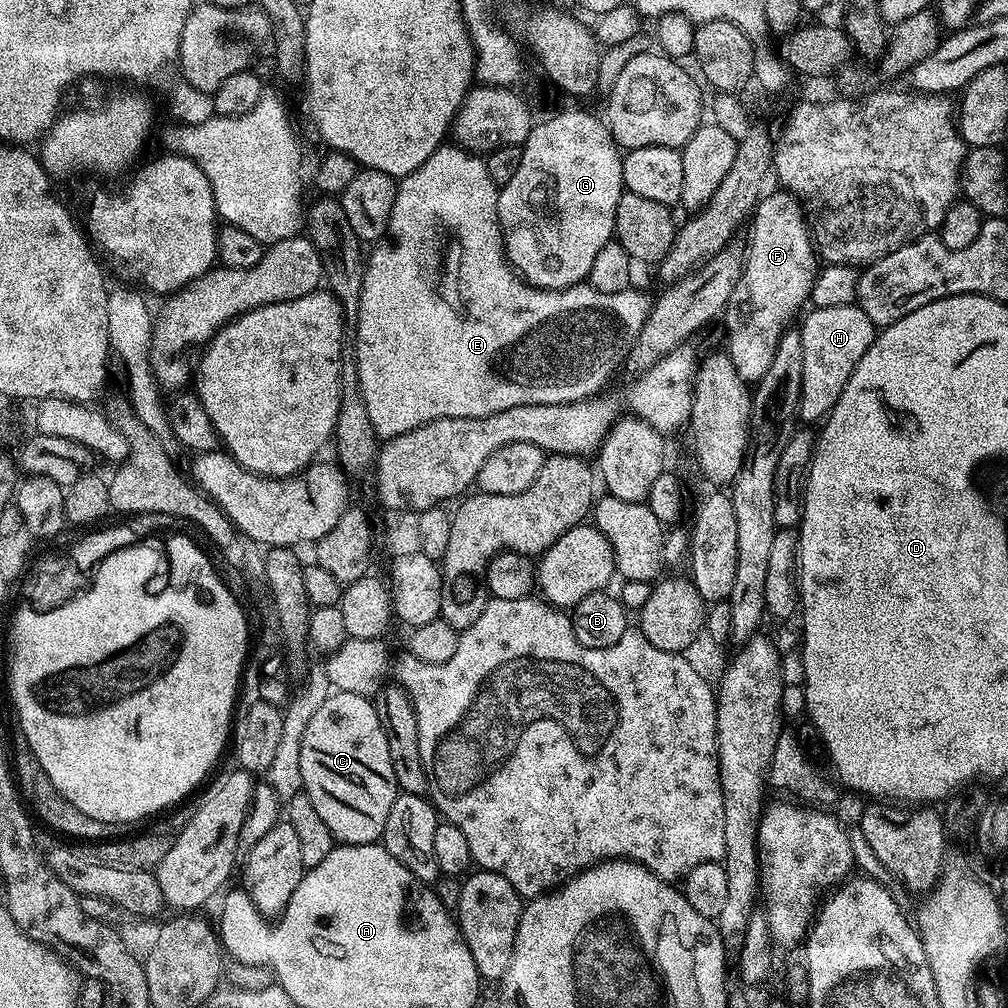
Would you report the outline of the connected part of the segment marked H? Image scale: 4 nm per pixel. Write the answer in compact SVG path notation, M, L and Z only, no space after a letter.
M855 303L846 306L826 306L812 308L804 324L799 325L802 338L802 390L800 391L800 405L796 411L797 417L808 424L819 425L831 412L838 402L842 390L846 390L846 382L850 382L850 374L854 374L854 366L862 362L862 354L870 350L878 335L877 325L866 318L866 314Z

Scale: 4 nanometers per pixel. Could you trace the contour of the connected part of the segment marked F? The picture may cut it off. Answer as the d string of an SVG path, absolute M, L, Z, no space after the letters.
M783 190L761 195L750 217L748 248L743 253L744 269L734 294L722 313L728 331L726 351L738 370L738 378L755 386L770 370L774 350L796 311L809 303L812 283L818 271L818 256L804 218L804 209L795 196Z

